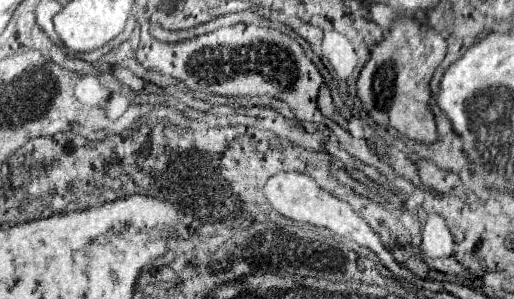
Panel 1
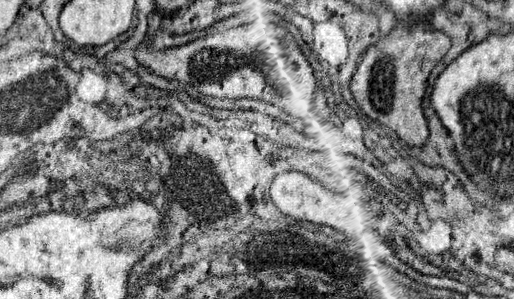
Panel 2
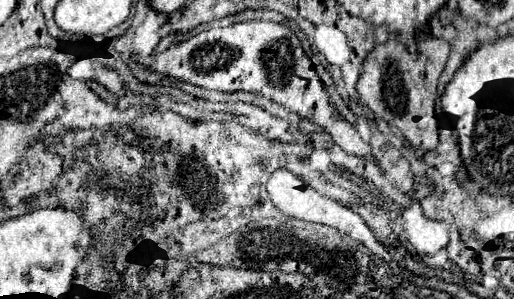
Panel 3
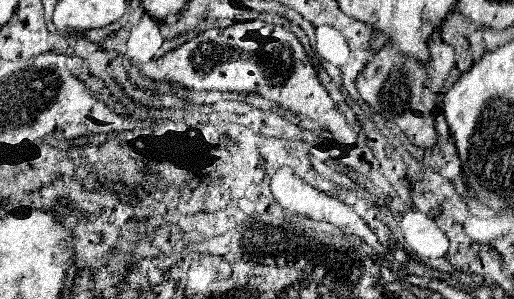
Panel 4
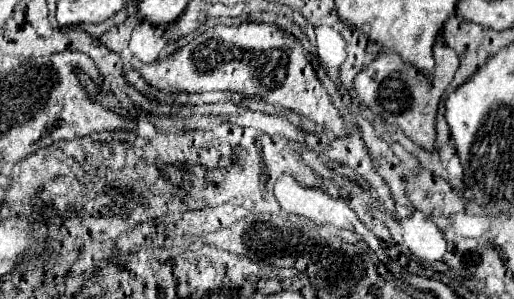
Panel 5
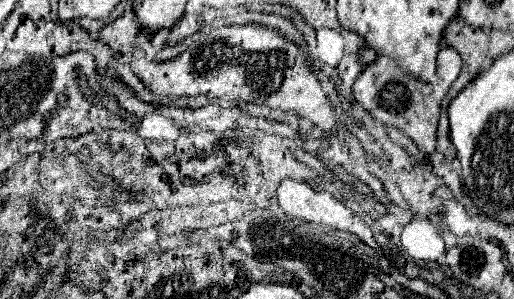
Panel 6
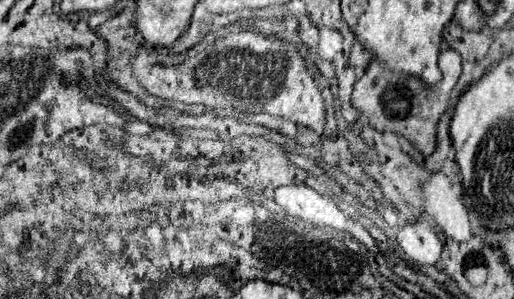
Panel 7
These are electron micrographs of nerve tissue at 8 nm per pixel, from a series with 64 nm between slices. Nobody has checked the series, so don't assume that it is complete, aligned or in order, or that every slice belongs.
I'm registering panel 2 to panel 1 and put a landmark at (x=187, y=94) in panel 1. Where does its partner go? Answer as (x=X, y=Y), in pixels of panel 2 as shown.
(x=189, y=97)

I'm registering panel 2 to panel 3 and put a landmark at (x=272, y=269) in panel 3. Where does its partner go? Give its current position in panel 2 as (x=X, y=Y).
(x=277, y=270)

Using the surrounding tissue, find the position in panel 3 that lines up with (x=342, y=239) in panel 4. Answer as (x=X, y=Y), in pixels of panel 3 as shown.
(x=341, y=241)

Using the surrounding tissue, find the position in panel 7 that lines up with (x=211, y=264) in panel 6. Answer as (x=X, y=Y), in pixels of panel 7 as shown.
(x=212, y=271)

